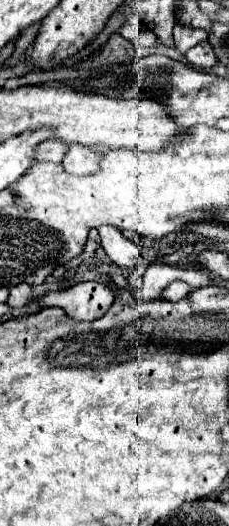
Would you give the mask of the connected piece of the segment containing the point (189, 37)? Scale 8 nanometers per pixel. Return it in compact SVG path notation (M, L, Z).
M175 23L175 27L173 27L173 39L175 39L177 51L185 53L193 45L205 41L207 39L207 33L203 29L191 29L191 27L185 27L181 23Z

